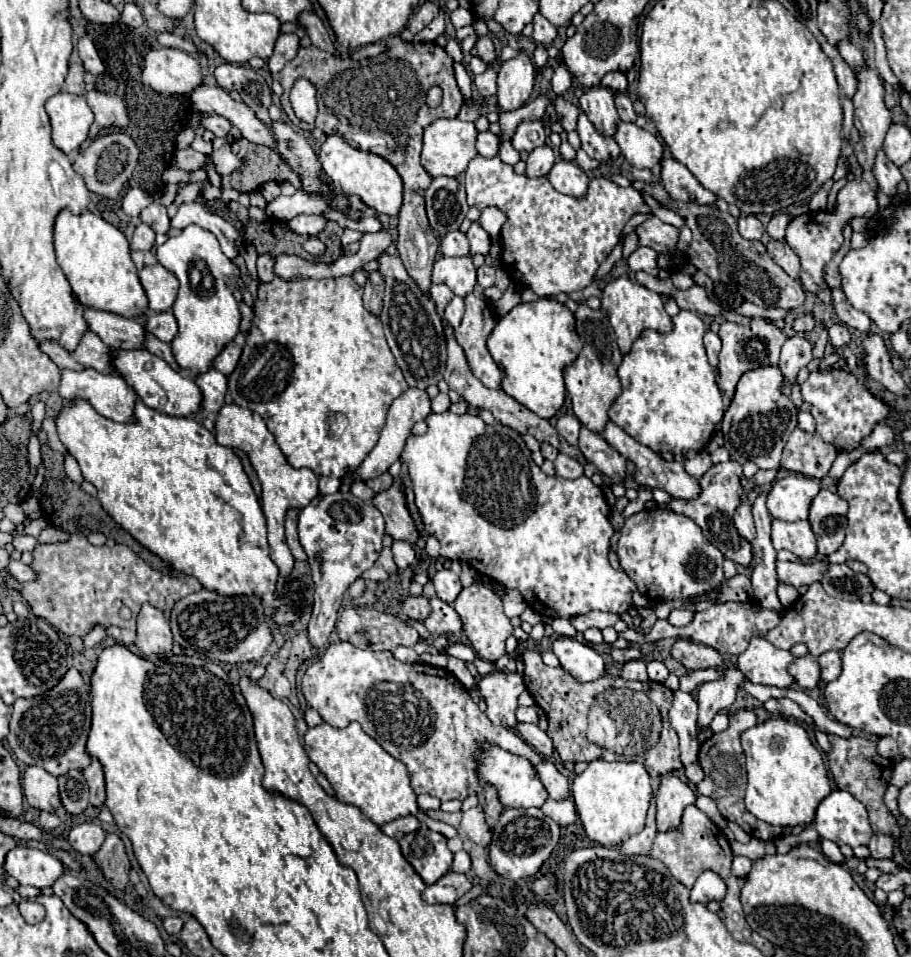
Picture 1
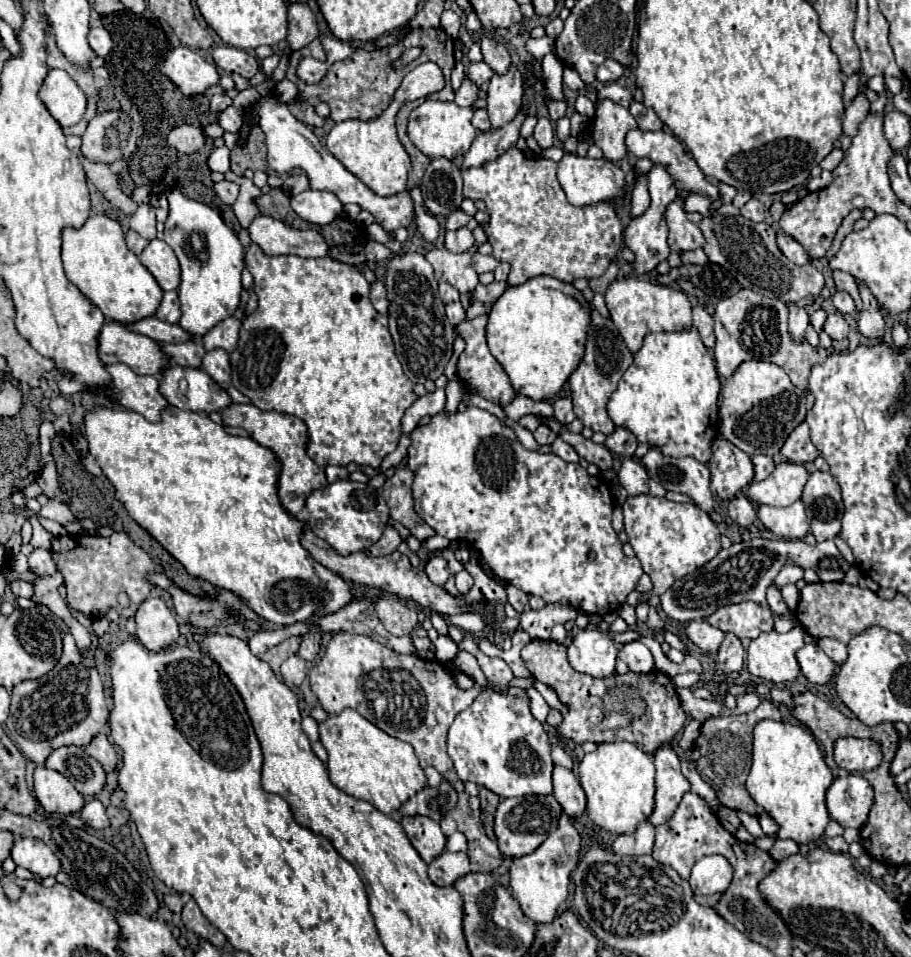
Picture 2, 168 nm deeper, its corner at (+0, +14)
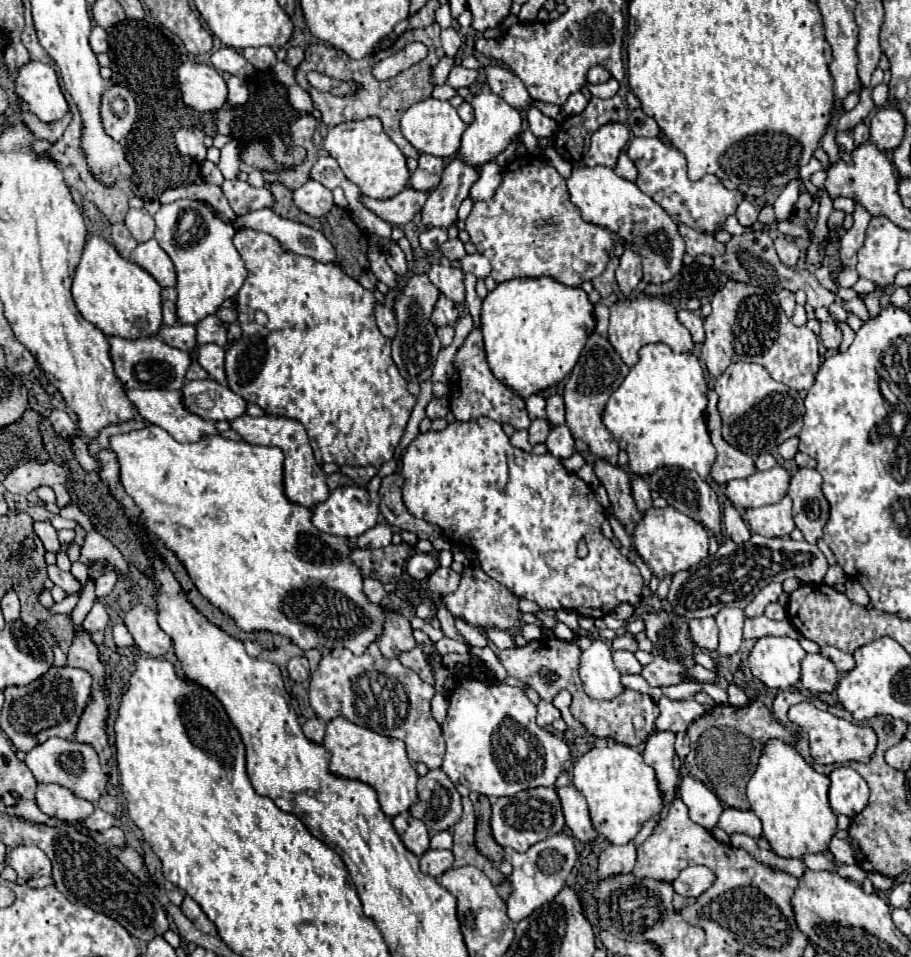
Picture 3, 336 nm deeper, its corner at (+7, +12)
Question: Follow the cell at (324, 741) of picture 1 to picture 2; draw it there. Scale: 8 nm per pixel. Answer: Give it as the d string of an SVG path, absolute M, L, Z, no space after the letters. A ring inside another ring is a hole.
M345 709L343 713L329 715L325 721L321 721L319 739L329 753L327 771L331 783L341 791L371 803L381 813L393 813L411 795L425 787L425 773L419 767L413 747L387 735L361 717L355 709Z

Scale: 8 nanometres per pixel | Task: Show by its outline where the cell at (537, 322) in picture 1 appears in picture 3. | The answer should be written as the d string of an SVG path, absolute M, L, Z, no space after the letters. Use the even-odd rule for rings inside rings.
M552 277L498 283L482 301L482 335L494 377L524 399L556 385L574 369L580 351L594 333L592 313L594 305L586 291L568 287Z

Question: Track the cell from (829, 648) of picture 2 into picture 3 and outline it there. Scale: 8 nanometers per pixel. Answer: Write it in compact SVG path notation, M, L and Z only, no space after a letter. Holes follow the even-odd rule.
M822 647L822 655L824 657L828 657L834 665L836 665L836 669L840 671L840 673L848 673L848 671L852 671L854 669L854 657L850 655L850 653L844 653L844 651L840 651L840 649L836 649L836 647Z

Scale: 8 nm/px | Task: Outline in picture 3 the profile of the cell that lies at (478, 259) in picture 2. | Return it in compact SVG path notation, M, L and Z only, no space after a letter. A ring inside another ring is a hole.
M466 255L462 261L462 271L464 273L472 273L478 279L486 279L490 275L490 261L484 255Z

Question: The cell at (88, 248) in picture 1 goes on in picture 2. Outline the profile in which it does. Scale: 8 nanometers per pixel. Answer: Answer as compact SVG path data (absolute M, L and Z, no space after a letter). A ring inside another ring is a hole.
M91 215L81 227L63 229L61 259L65 275L81 293L101 309L101 313L113 321L129 323L149 317L161 303L163 291L155 277L141 265L137 255L127 249L125 233L119 221L107 215Z

